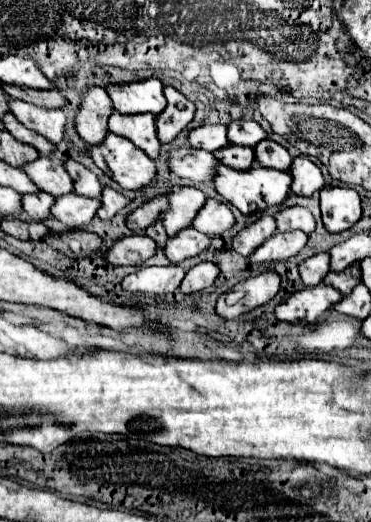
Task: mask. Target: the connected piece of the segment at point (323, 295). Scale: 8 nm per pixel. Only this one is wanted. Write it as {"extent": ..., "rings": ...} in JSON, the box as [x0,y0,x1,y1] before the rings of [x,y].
{"extent":[275,283,343,325],"rings":[[[319,283],[315,287],[305,287],[301,291],[295,291],[293,295],[289,295],[281,305],[275,307],[275,317],[279,321],[287,321],[287,323],[303,323],[303,325],[313,325],[317,321],[317,317],[331,309],[343,295],[325,285]]]}

